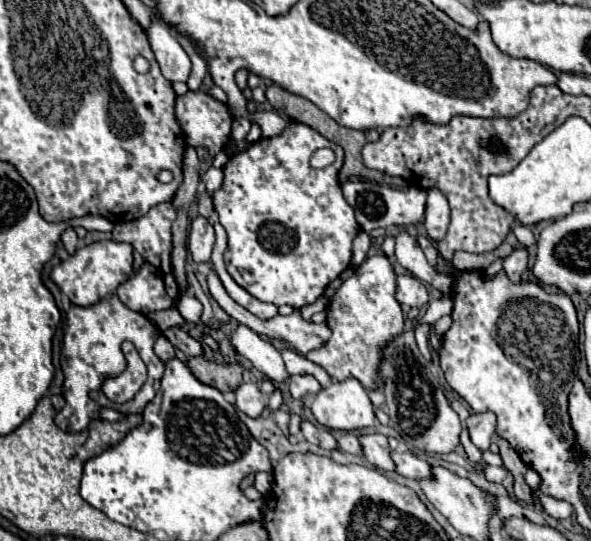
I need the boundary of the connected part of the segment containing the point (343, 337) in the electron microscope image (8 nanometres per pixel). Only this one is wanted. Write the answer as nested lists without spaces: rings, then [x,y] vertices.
[[[385,254],[367,258],[355,274],[339,286],[335,298],[329,302],[331,312],[327,316],[327,324],[333,332],[331,338],[323,348],[309,352],[307,358],[321,364],[337,380],[357,378],[363,386],[375,388],[379,378],[377,366],[381,360],[381,348],[387,340],[403,332],[403,314],[399,302],[395,300],[395,290],[397,276],[389,258]]]

